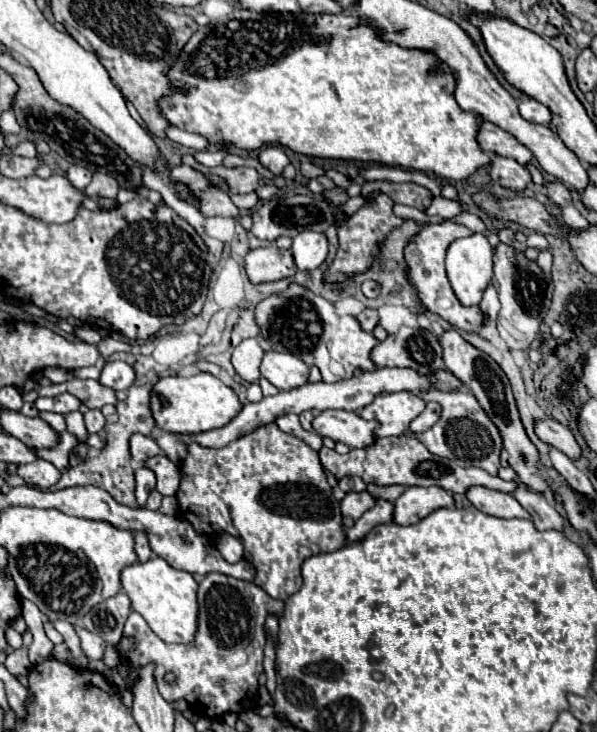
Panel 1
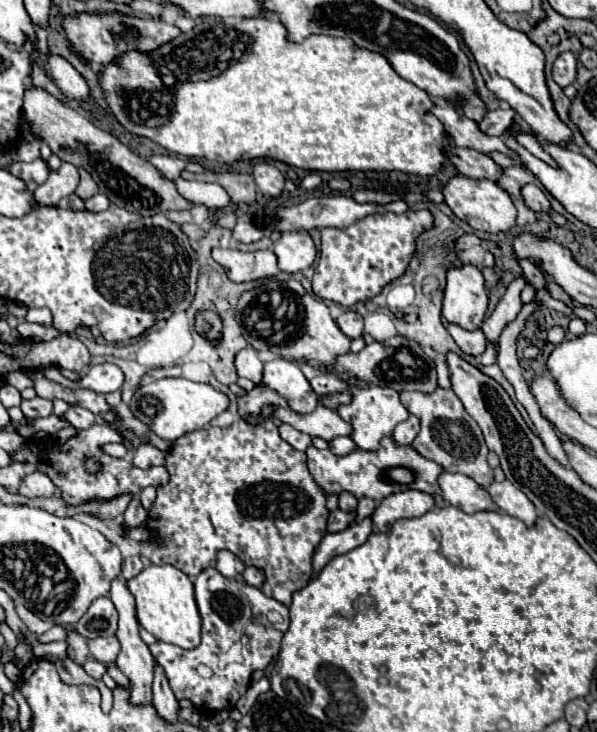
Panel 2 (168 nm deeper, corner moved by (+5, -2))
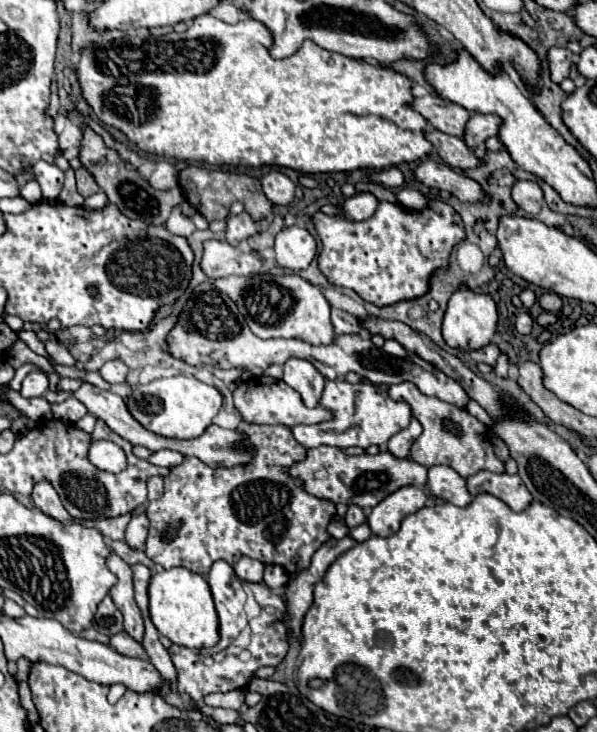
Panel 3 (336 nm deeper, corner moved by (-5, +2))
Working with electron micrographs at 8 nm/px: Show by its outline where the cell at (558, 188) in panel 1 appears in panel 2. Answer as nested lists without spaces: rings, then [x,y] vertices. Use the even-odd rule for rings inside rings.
[[[526,185],[526,187],[522,189],[522,195],[524,195],[524,201],[528,203],[528,207],[530,207],[532,211],[548,213],[556,225],[566,225],[566,219],[552,209],[550,199],[546,197],[546,193],[544,193],[540,187],[536,187],[536,185]]]

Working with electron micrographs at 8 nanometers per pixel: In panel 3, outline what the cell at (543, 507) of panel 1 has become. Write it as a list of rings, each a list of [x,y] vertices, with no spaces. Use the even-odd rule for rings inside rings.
[[[478,471],[476,475],[466,477],[466,485],[468,485],[470,495],[490,493],[490,495],[502,499],[512,511],[522,511],[532,501],[530,491],[526,489],[524,481],[518,475]]]

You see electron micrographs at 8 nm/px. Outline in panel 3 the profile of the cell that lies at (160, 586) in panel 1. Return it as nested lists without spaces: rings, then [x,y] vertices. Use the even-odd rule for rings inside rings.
[[[186,567],[160,571],[150,581],[150,617],[156,629],[172,643],[192,649],[208,649],[218,643],[218,613],[214,609],[210,585]]]

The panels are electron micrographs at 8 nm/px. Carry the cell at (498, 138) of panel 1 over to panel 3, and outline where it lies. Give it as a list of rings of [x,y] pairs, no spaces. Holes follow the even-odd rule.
[[[426,95],[414,99],[412,109],[418,111],[430,125],[434,125],[434,129],[454,137],[464,135],[464,125],[470,117],[464,107],[442,99],[440,95]]]

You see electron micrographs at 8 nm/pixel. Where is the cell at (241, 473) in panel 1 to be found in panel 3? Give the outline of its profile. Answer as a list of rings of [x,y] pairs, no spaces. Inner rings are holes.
[[[240,423],[240,433],[248,435],[250,443],[254,445],[256,459],[248,465],[238,465],[232,469],[224,467],[208,467],[196,457],[186,457],[182,465],[172,467],[168,477],[164,479],[164,493],[162,497],[148,503],[146,515],[150,521],[148,537],[146,537],[146,555],[162,565],[164,569],[170,567],[186,567],[198,575],[206,575],[214,561],[224,559],[226,563],[234,565],[238,557],[252,557],[262,563],[282,565],[290,575],[300,573],[310,565],[312,555],[320,545],[324,545],[330,535],[326,531],[336,507],[332,501],[322,501],[308,495],[302,487],[300,479],[292,479],[286,469],[304,459],[306,449],[292,437],[290,427],[284,425],[250,425]]]

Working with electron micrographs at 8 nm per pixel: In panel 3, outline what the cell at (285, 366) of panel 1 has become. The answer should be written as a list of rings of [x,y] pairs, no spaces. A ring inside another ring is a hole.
[[[290,359],[284,363],[284,383],[300,393],[306,407],[316,407],[324,389],[324,377],[306,359]]]

